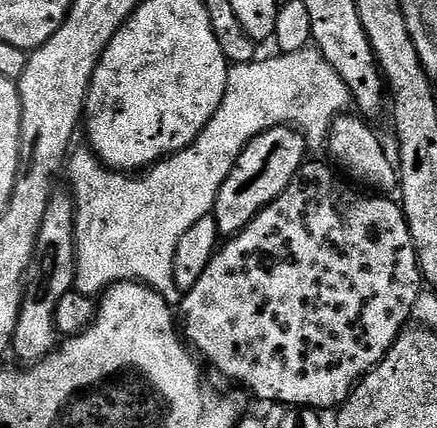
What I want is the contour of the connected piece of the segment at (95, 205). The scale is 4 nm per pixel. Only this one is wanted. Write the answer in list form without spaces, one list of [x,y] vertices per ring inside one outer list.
[[[307,48],[295,54],[279,53],[277,57],[266,58],[263,62],[255,60],[243,66],[231,65],[224,100],[196,141],[161,162],[155,162],[137,176],[110,169],[89,148],[75,149],[69,155],[68,174],[70,170],[70,182],[74,185],[74,284],[81,294],[98,296],[118,282],[140,282],[143,286],[152,287],[171,308],[177,307],[182,301],[183,291],[176,288],[172,272],[176,244],[180,244],[180,236],[184,236],[196,220],[213,215],[220,188],[224,180],[228,180],[247,144],[277,126],[289,126],[301,132],[310,148],[321,142],[323,145],[329,139],[332,124],[352,106],[344,80],[336,76],[332,64],[323,60],[322,53],[316,48]]]

